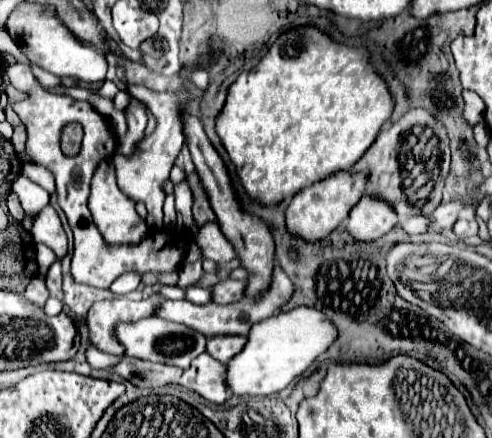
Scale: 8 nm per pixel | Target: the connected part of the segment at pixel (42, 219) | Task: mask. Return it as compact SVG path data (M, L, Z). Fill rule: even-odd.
M46 205L40 211L40 215L36 217L30 233L32 233L32 237L34 237L36 243L44 243L44 245L64 245L64 247L60 247L60 251L66 251L68 239L66 239L66 233L62 229L60 217L52 209L52 205Z

